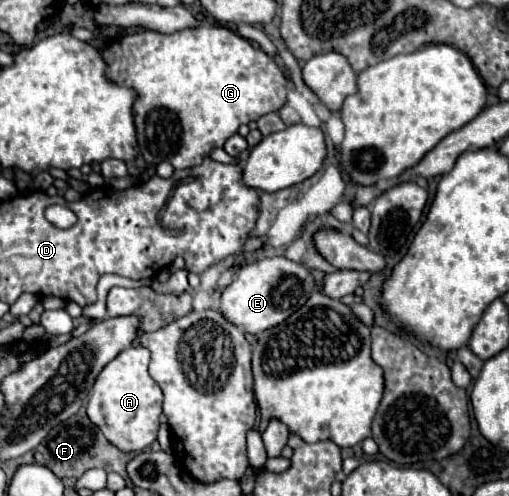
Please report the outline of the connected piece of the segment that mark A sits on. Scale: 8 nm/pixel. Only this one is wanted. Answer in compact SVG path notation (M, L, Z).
M134 345L130 349L124 349L116 359L112 359L102 369L102 373L98 375L98 379L96 379L96 383L90 391L90 401L88 401L88 407L86 407L90 421L94 425L98 425L102 429L104 437L122 451L142 451L156 441L160 415L162 415L162 389L150 377L148 363L150 363L150 353L148 353L146 347Z

